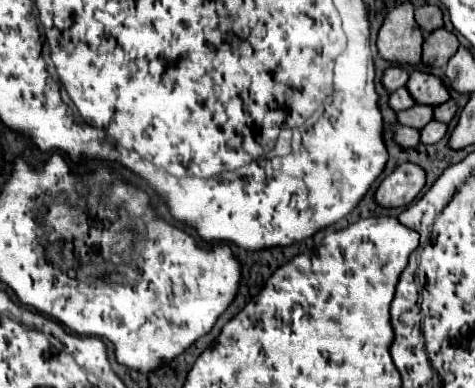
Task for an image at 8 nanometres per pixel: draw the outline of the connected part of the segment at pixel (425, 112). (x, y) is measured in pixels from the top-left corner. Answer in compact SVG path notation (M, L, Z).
M413 105L407 111L399 111L397 117L399 117L401 125L423 129L433 119L433 107L431 105Z

